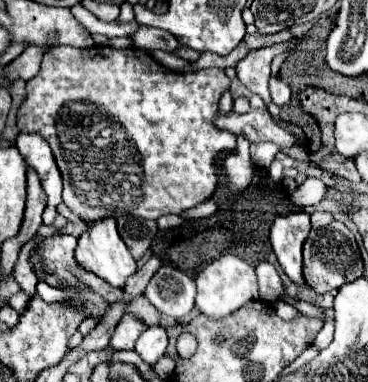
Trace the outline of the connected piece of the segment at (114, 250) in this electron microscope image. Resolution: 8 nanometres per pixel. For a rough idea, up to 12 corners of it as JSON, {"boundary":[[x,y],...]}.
{"boundary":[[114,219],[78,237],[76,261],[124,289],[136,261]]}

